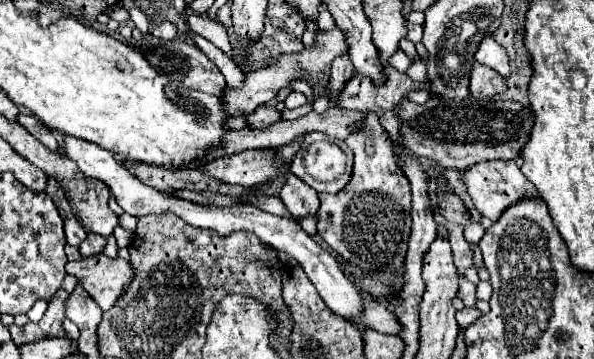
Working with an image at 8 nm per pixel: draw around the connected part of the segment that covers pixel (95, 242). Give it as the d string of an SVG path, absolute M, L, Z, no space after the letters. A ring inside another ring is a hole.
M88 233L88 237L86 237L86 239L80 243L78 251L80 251L82 255L98 255L98 253L102 253L104 245L106 245L106 239L104 239L102 235Z

